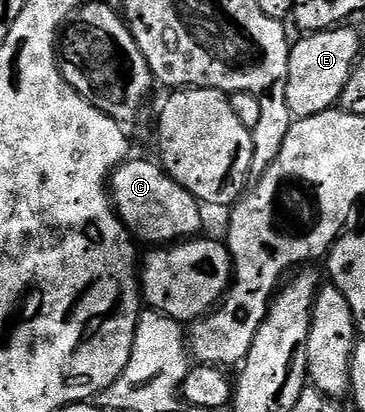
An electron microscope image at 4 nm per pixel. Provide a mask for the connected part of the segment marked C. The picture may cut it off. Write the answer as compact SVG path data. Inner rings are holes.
M130 159L122 163L113 172L111 196L121 222L138 242L154 241L154 246L161 247L166 243L181 243L200 234L197 232L201 229L202 202L171 179L156 160Z

